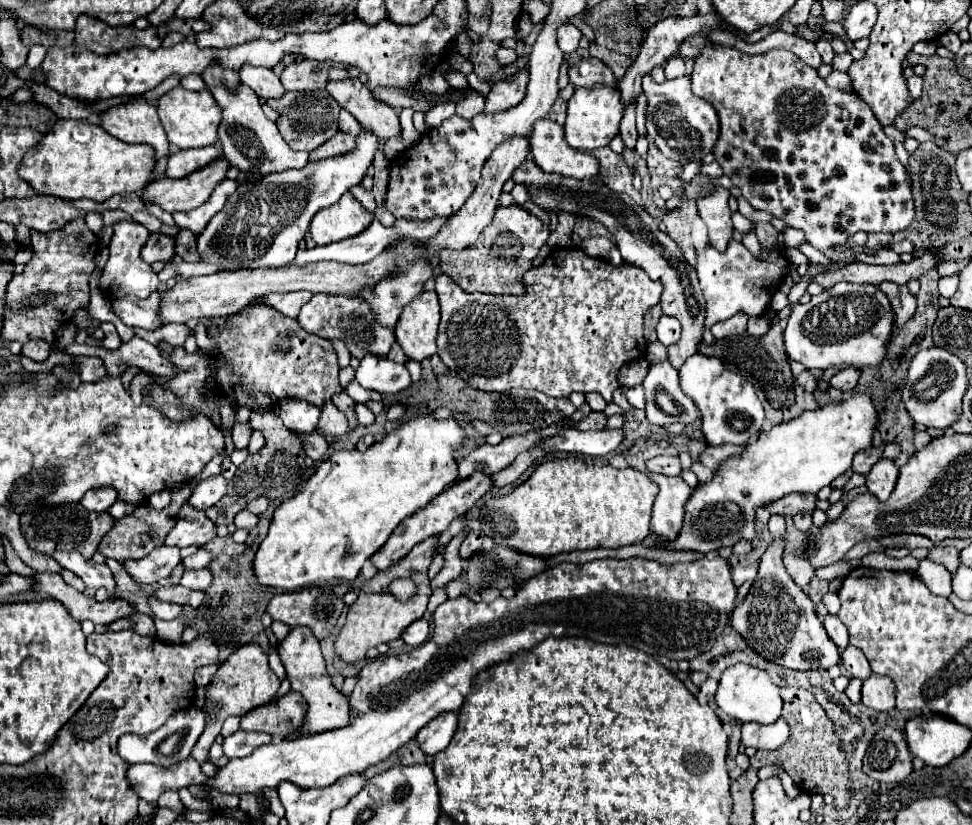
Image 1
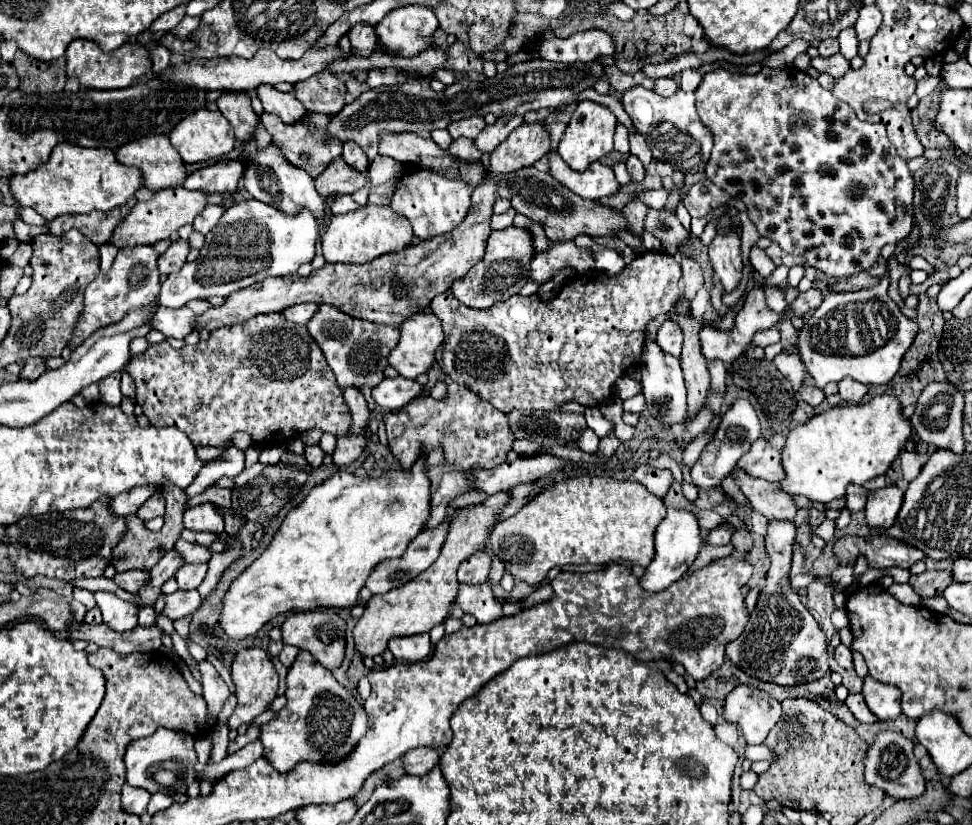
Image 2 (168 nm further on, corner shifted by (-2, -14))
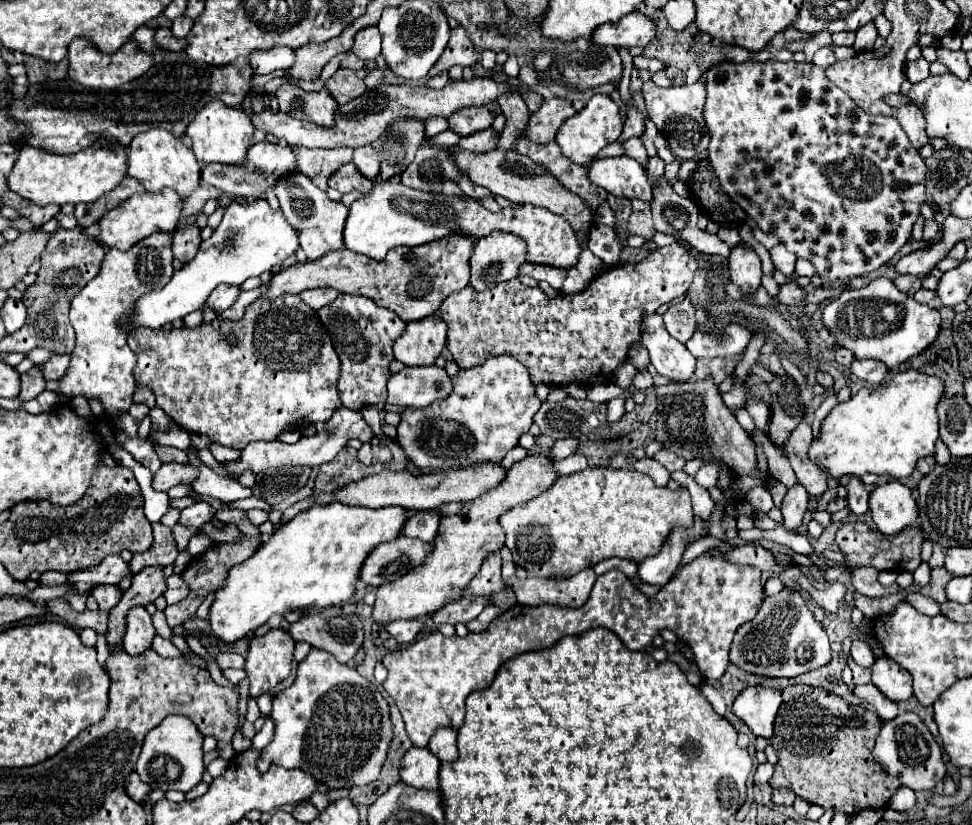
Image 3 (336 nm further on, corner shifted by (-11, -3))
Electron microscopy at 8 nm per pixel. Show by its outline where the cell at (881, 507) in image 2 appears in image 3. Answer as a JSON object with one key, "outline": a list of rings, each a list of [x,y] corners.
{"outline":[[[901,481],[877,485],[869,497],[869,509],[877,529],[885,535],[893,535],[917,519],[915,497]]]}

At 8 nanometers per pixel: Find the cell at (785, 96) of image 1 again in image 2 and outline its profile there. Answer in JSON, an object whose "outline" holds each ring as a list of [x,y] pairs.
{"outline":[[[764,66],[756,76],[742,76],[742,74],[730,74],[726,70],[714,70],[712,74],[706,74],[704,80],[700,82],[700,86],[696,88],[696,108],[698,108],[698,116],[700,116],[702,124],[714,136],[714,148],[712,148],[710,160],[706,164],[706,178],[710,182],[714,182],[720,190],[728,192],[732,198],[740,198],[746,204],[748,218],[754,222],[760,236],[770,238],[784,252],[804,258],[808,262],[808,266],[824,272],[826,276],[848,278],[862,270],[870,270],[876,264],[880,250],[886,244],[890,244],[890,242],[896,244],[910,234],[912,222],[914,222],[914,214],[912,214],[914,178],[912,178],[912,172],[910,172],[906,160],[900,158],[896,154],[896,150],[892,150],[892,144],[888,142],[888,136],[886,136],[886,126],[882,122],[872,124],[872,122],[858,120],[856,114],[852,112],[852,108],[848,104],[836,100],[828,90],[824,90],[818,84],[816,78],[804,74],[796,68],[774,70],[774,68]]]}

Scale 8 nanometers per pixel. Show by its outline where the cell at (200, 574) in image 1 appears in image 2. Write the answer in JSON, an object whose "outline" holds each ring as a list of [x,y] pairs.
{"outline":[[[178,590],[174,594],[164,596],[164,614],[170,620],[178,620],[182,616],[190,616],[202,604],[198,590]]]}

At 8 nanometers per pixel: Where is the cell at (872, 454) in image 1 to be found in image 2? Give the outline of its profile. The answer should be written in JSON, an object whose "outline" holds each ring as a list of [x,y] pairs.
{"outline":[[[856,484],[848,486],[848,490],[846,490],[846,508],[848,508],[852,514],[864,510],[864,506],[866,506],[866,496],[868,496],[866,488],[856,486]]]}

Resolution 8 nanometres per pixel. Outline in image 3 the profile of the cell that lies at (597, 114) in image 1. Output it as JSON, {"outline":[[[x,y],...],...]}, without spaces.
{"outline":[[[593,95],[589,99],[589,103],[579,113],[575,113],[571,119],[567,119],[561,125],[555,141],[559,143],[559,147],[561,147],[561,151],[567,159],[571,159],[577,165],[587,165],[589,161],[595,159],[595,155],[605,145],[619,139],[621,129],[623,129],[623,119],[621,119],[621,113],[619,113],[619,105],[613,103],[611,97],[607,97],[607,95]]]}

